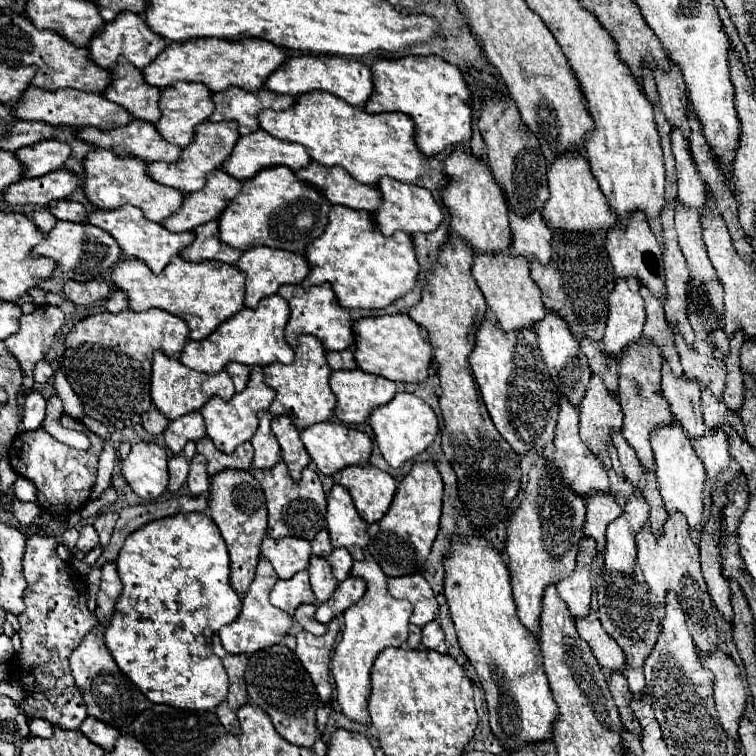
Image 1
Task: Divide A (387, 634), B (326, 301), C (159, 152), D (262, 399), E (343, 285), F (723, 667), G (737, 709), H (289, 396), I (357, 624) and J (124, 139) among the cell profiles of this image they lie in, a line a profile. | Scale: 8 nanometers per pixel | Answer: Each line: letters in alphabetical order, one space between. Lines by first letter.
A I
B
C J
D
E
F G
H

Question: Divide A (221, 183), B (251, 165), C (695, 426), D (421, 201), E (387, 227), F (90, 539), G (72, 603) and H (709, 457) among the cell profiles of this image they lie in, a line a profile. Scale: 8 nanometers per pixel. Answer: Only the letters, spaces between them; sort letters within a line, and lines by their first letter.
A
B
C
D E
F
G
H

